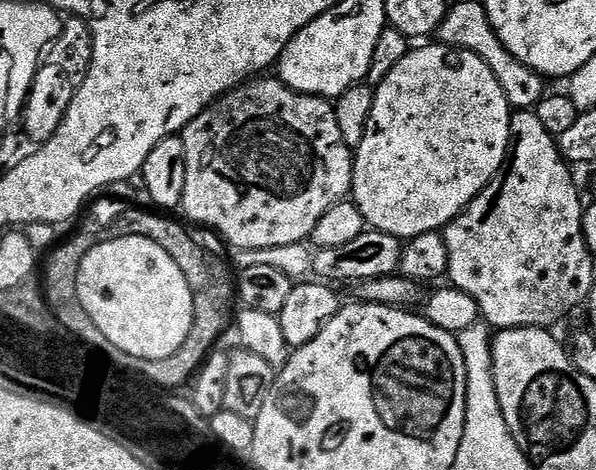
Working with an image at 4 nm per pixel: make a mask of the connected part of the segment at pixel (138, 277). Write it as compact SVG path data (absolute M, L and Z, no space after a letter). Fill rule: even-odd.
M122 236L90 248L78 272L76 291L81 308L106 336L109 347L142 360L174 356L186 344L196 319L182 268L154 240L142 236Z

